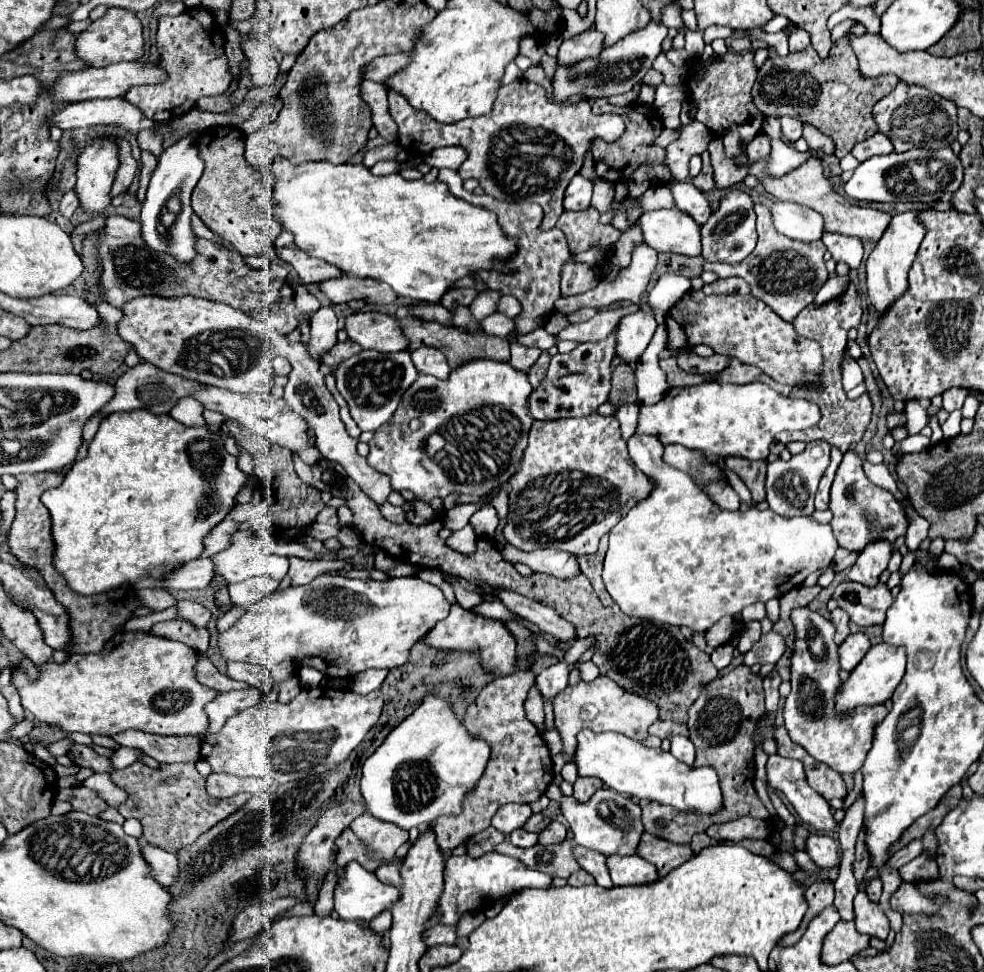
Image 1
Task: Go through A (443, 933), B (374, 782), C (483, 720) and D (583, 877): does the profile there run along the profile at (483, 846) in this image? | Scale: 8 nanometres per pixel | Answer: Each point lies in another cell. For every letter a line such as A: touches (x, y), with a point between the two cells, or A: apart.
A: apart
B: apart
C: touches (477, 833)
D: apart

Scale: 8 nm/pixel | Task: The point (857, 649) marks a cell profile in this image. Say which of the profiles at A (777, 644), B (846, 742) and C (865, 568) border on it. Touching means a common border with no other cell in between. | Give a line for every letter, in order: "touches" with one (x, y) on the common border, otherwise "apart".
A: apart
B: touches (839, 657)
C: apart

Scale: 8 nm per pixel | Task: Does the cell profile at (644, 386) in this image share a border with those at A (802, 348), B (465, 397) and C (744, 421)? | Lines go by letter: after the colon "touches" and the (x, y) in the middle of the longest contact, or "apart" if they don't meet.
A: touches (667, 334)
B: apart
C: touches (658, 400)

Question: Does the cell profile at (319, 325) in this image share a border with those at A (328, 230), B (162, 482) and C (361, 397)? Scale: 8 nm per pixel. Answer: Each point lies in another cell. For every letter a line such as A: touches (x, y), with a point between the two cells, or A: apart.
A: apart
B: apart
C: apart

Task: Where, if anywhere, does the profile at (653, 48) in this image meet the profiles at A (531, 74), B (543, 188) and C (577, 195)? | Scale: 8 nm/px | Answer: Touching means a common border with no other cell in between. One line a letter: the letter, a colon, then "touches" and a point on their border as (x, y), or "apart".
A: touches (552, 90)
B: touches (557, 104)
C: apart

